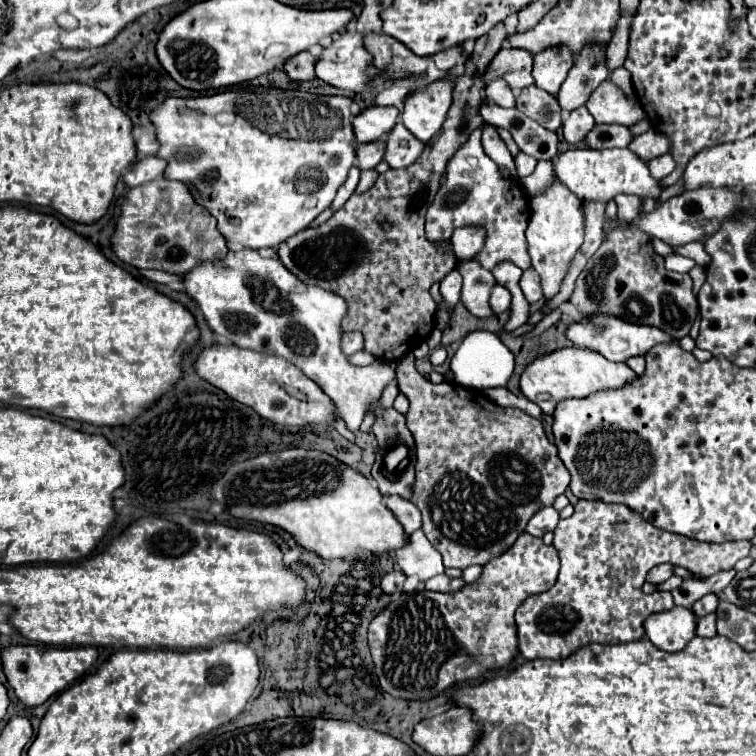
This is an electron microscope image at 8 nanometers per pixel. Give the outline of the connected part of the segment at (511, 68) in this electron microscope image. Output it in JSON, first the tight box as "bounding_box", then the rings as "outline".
{"bounding_box":[484,48,534,92],"outline":[[[500,48],[500,52],[490,62],[488,72],[484,76],[486,80],[502,76],[514,92],[520,92],[522,88],[534,84],[532,54],[522,48]]]}

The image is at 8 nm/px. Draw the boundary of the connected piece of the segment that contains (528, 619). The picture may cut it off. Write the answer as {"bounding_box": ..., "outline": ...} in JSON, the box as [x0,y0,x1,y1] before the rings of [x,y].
{"bounding_box":[516,500,750,660],"outline":[[[578,500],[574,506],[572,518],[560,520],[554,530],[554,548],[560,554],[560,574],[556,584],[544,592],[530,596],[524,604],[516,610],[516,624],[518,624],[518,650],[528,660],[550,658],[560,660],[568,658],[582,646],[592,642],[600,644],[624,644],[634,642],[644,636],[644,620],[654,612],[664,612],[674,607],[671,592],[656,591],[652,594],[642,592],[642,584],[646,582],[646,574],[652,566],[662,562],[686,562],[686,560],[700,560],[700,570],[704,570],[704,578],[718,574],[722,570],[730,570],[740,558],[748,556],[750,540],[736,540],[736,542],[698,542],[694,538],[674,534],[668,530],[660,530],[640,514],[630,510],[624,504],[606,504],[602,500]]]}

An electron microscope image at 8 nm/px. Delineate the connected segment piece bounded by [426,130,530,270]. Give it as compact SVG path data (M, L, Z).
M472 132L468 142L448 162L446 180L440 186L426 214L426 236L430 240L450 240L452 232L464 224L484 224L488 228L488 244L480 256L474 256L486 270L492 270L504 260L512 260L518 268L530 268L524 230L528 226L530 206L524 192L510 178L504 178L498 166L488 158L480 140L482 132Z

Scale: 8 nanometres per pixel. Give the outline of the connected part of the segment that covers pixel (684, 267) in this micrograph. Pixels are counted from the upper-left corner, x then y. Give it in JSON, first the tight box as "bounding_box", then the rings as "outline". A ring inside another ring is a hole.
{"bounding_box":[666,254,696,274],"outline":[[[680,254],[666,256],[666,268],[668,270],[680,272],[680,274],[688,274],[694,266],[696,266],[696,262],[692,258],[686,258],[686,256],[680,256]]]}

